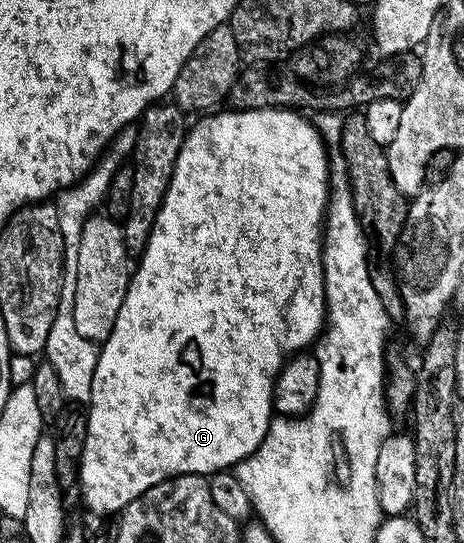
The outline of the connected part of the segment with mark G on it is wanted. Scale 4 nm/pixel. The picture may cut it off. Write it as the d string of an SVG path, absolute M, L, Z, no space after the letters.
M233 109L229 113L213 111L208 115L202 116L197 126L190 128L185 134L185 142L175 159L171 170L171 177L175 184L169 188L169 202L167 208L161 209L162 218L159 226L155 227L153 237L147 243L147 247L139 254L138 263L132 270L127 295L123 299L123 307L119 307L119 316L115 319L115 327L111 327L111 335L100 346L97 362L95 363L95 379L91 383L91 399L87 403L87 439L83 447L81 456L81 468L79 470L79 490L81 497L85 500L85 505L93 513L113 513L120 514L122 509L139 495L143 495L151 487L155 487L160 481L166 481L169 477L178 477L181 473L199 473L202 475L212 475L221 470L232 470L247 455L251 455L263 443L267 435L267 427L273 420L273 379L279 375L279 371L284 367L285 362L295 353L308 350L320 338L321 330L325 328L325 280L323 279L323 230L325 228L325 210L329 208L329 150L325 147L325 141L321 137L316 124L309 121L308 116L292 109Z

